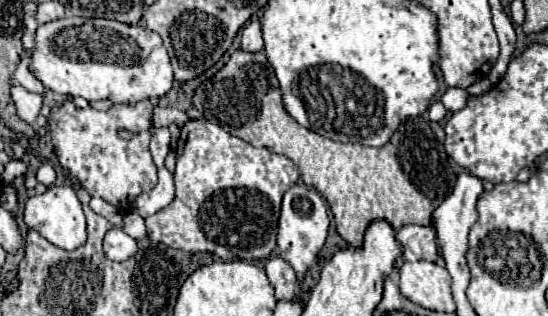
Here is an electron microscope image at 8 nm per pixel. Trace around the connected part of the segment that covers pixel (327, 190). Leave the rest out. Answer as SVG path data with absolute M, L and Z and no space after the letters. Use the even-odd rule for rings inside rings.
M238 50L214 78L196 90L192 102L206 120L214 116L218 124L236 138L256 148L264 146L270 152L288 156L298 166L304 184L310 184L328 200L338 234L350 246L362 246L366 226L378 218L390 222L394 230L408 224L428 226L436 206L452 194L456 174L448 164L444 146L436 142L422 116L408 118L386 146L370 148L334 142L300 126L286 114L280 96L282 90L266 54Z

